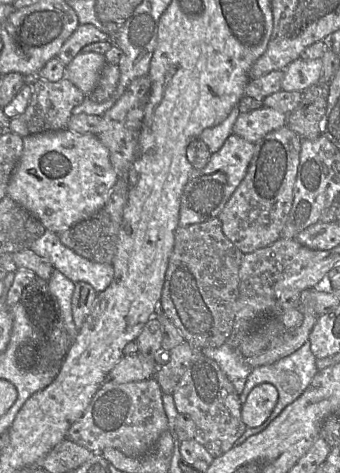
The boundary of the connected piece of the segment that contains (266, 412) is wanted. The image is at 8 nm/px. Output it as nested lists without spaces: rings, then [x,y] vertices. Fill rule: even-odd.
[[[269,383],[254,387],[241,407],[241,416],[247,427],[258,427],[270,416],[278,400],[277,389]]]

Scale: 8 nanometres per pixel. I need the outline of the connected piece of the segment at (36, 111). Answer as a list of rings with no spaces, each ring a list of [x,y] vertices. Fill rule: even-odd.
[[[66,76],[57,82],[29,78],[28,84],[32,87],[29,104],[21,115],[11,118],[9,124],[10,131],[21,137],[67,129],[73,108],[82,104],[87,97]]]

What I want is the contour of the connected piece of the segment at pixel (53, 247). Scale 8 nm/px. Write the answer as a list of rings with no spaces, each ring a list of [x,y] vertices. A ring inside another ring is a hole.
[[[46,230],[30,249],[46,258],[55,269],[74,283],[87,282],[97,293],[104,291],[113,280],[112,264],[92,262],[76,254],[62,244],[57,233]]]

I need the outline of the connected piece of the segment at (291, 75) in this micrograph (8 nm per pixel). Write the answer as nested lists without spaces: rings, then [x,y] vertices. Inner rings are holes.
[[[298,58],[283,71],[281,90],[303,92],[319,82],[322,74],[322,60],[321,58],[312,60]]]

